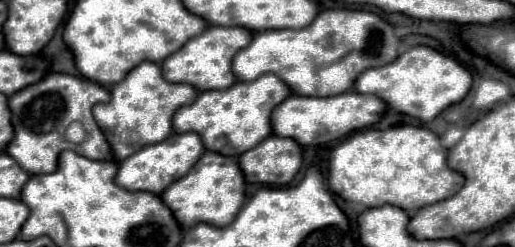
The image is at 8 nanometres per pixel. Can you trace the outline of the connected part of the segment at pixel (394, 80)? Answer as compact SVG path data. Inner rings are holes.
M423 45L407 49L395 61L383 67L367 69L365 73L361 73L361 77L357 77L353 85L353 91L381 97L381 101L385 101L389 109L399 111L403 115L411 115L419 121L433 121L443 109L453 103L459 103L469 93L469 89L471 75L463 65Z

